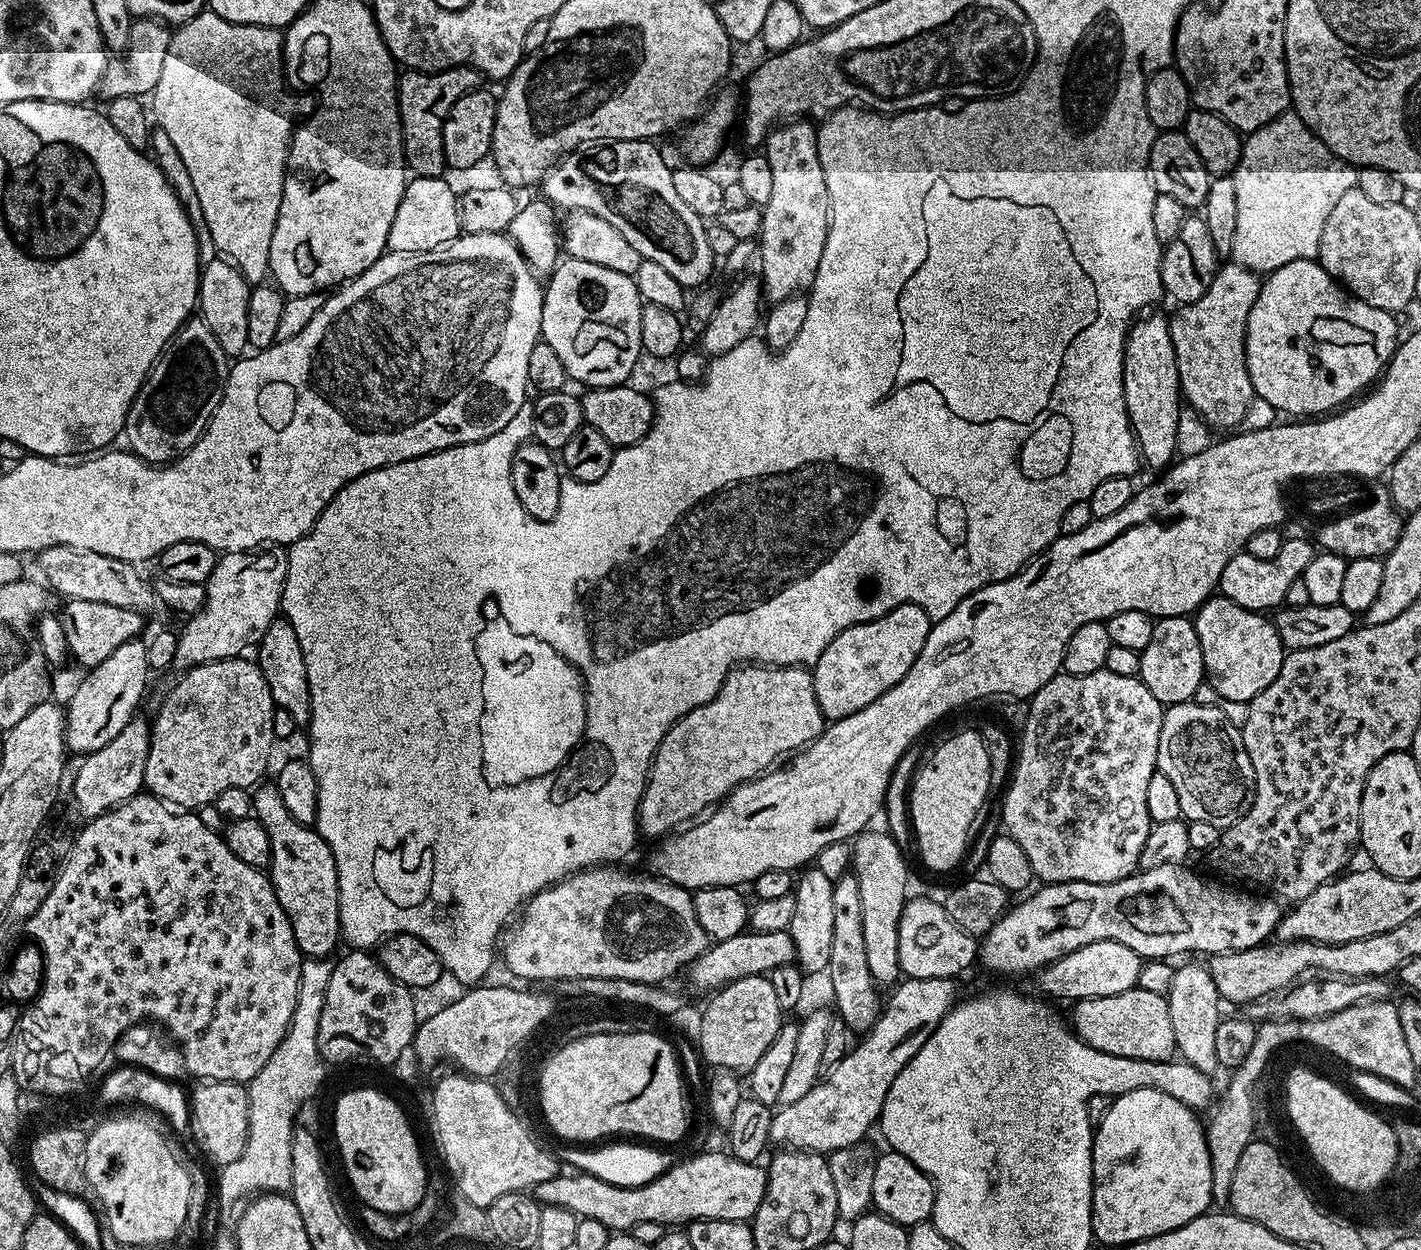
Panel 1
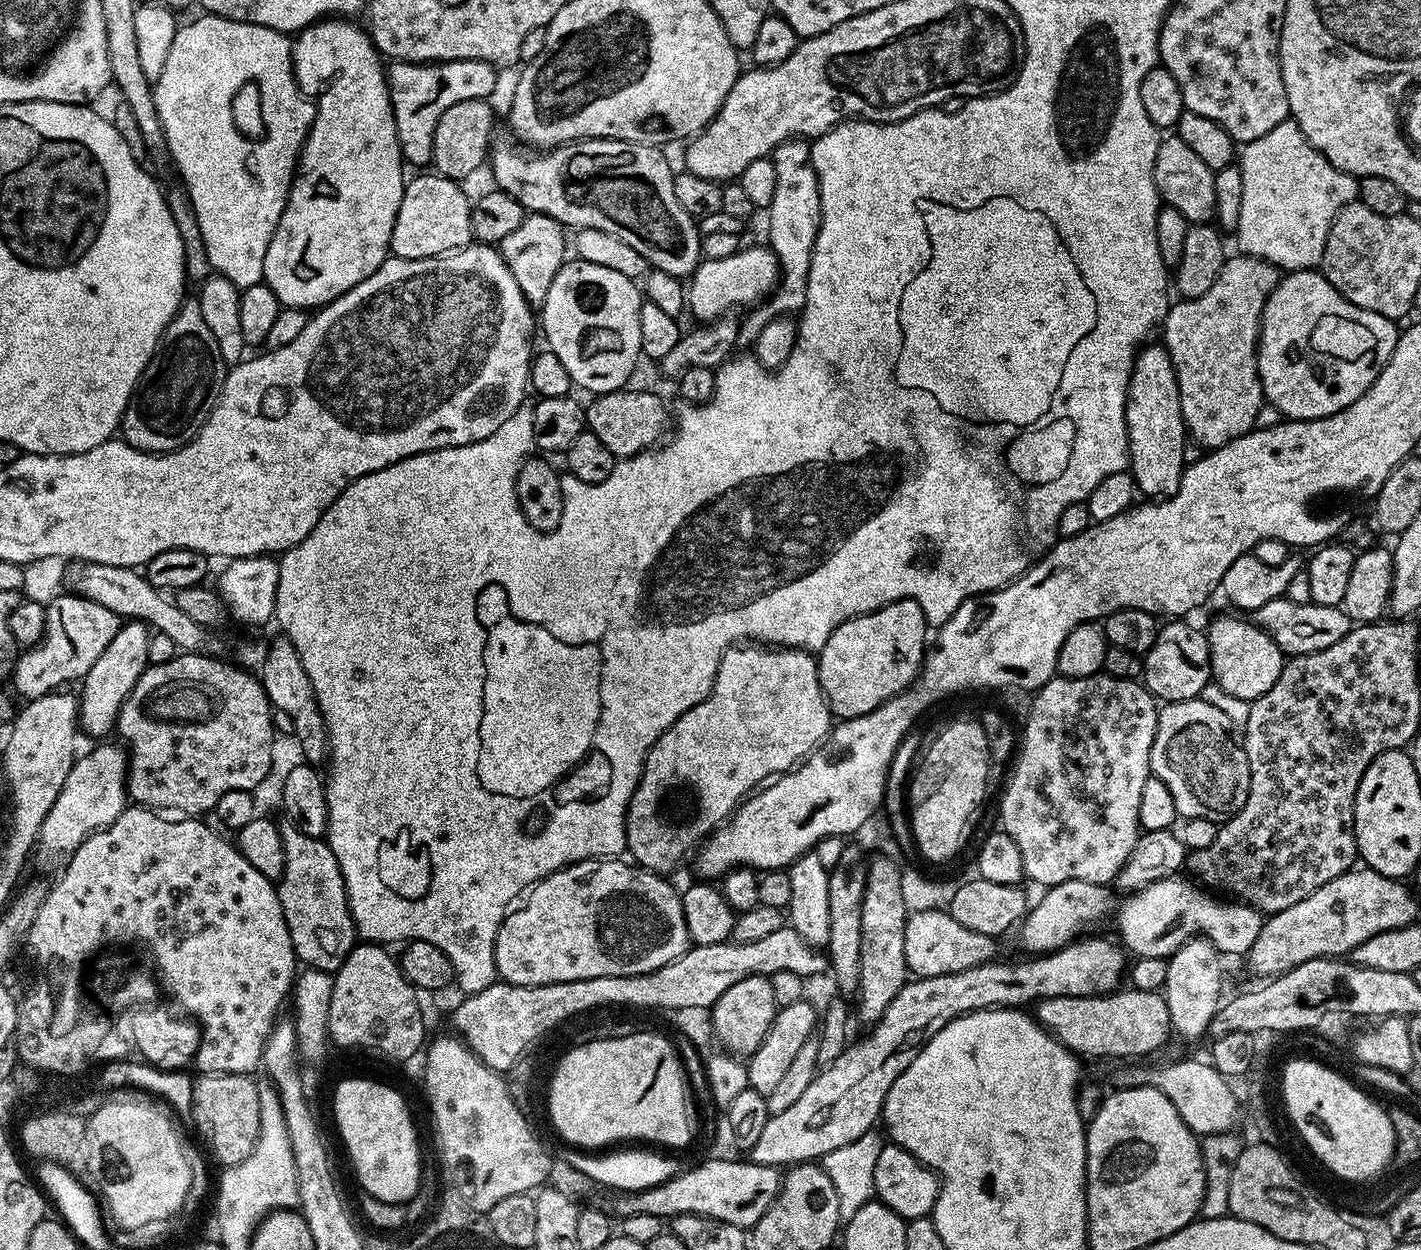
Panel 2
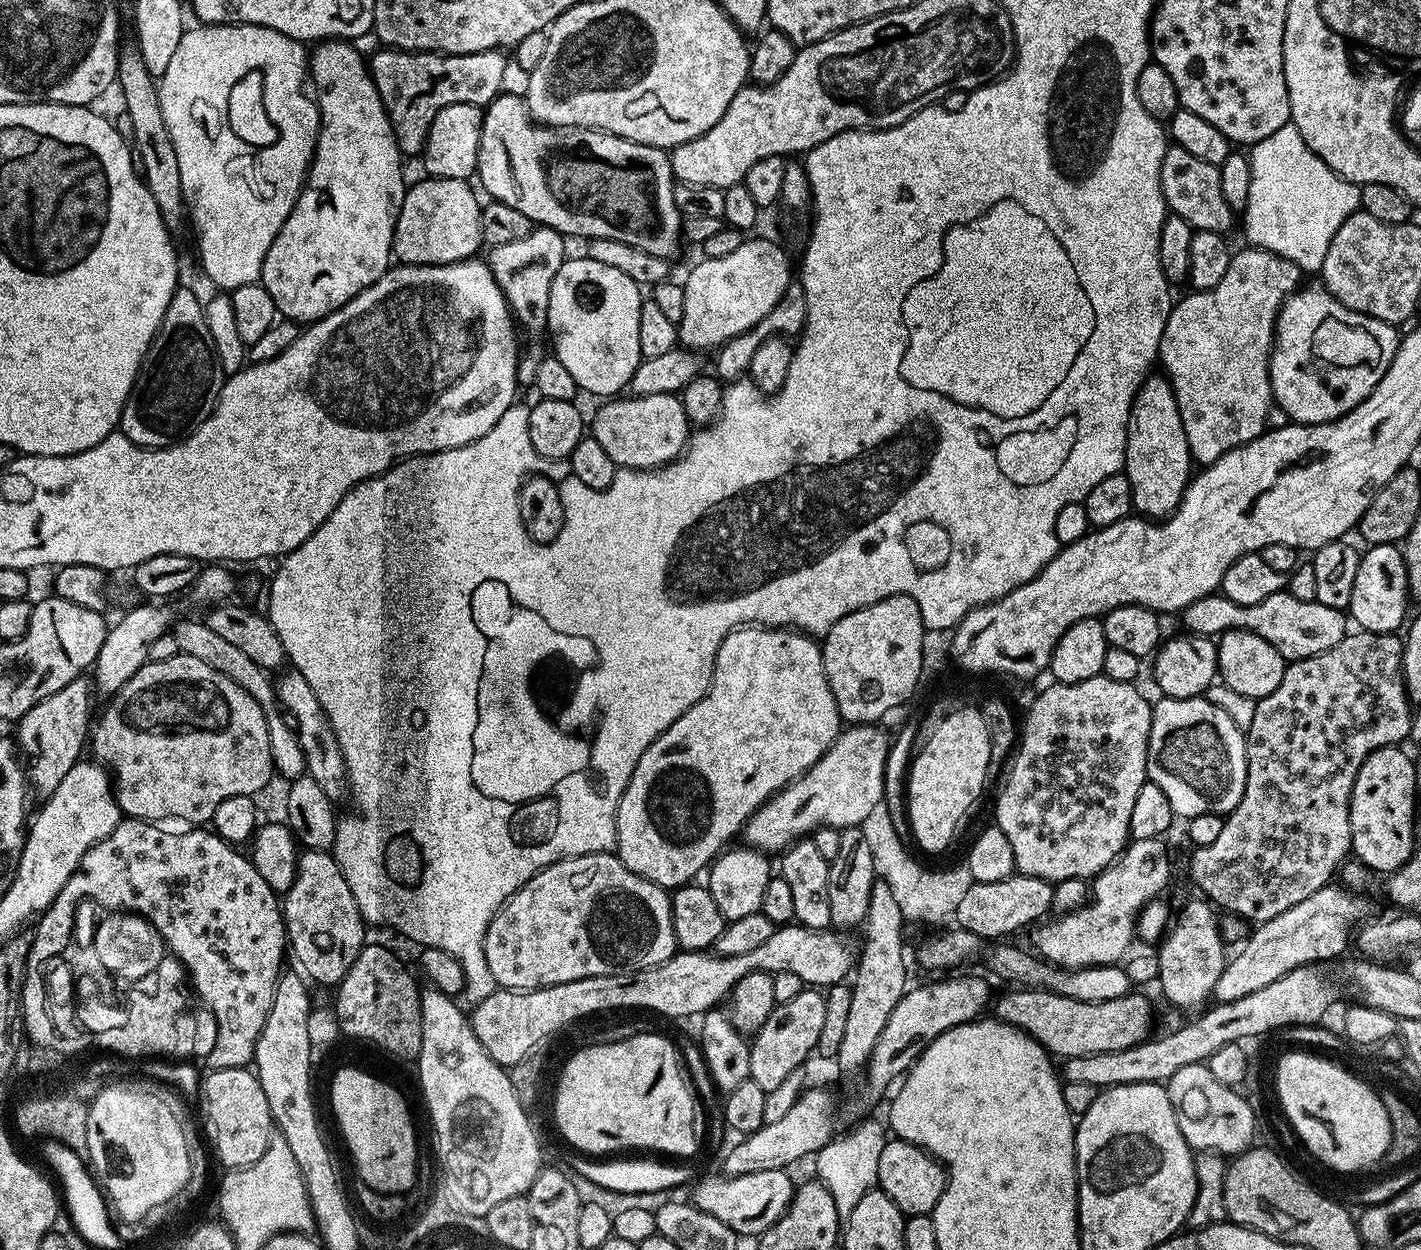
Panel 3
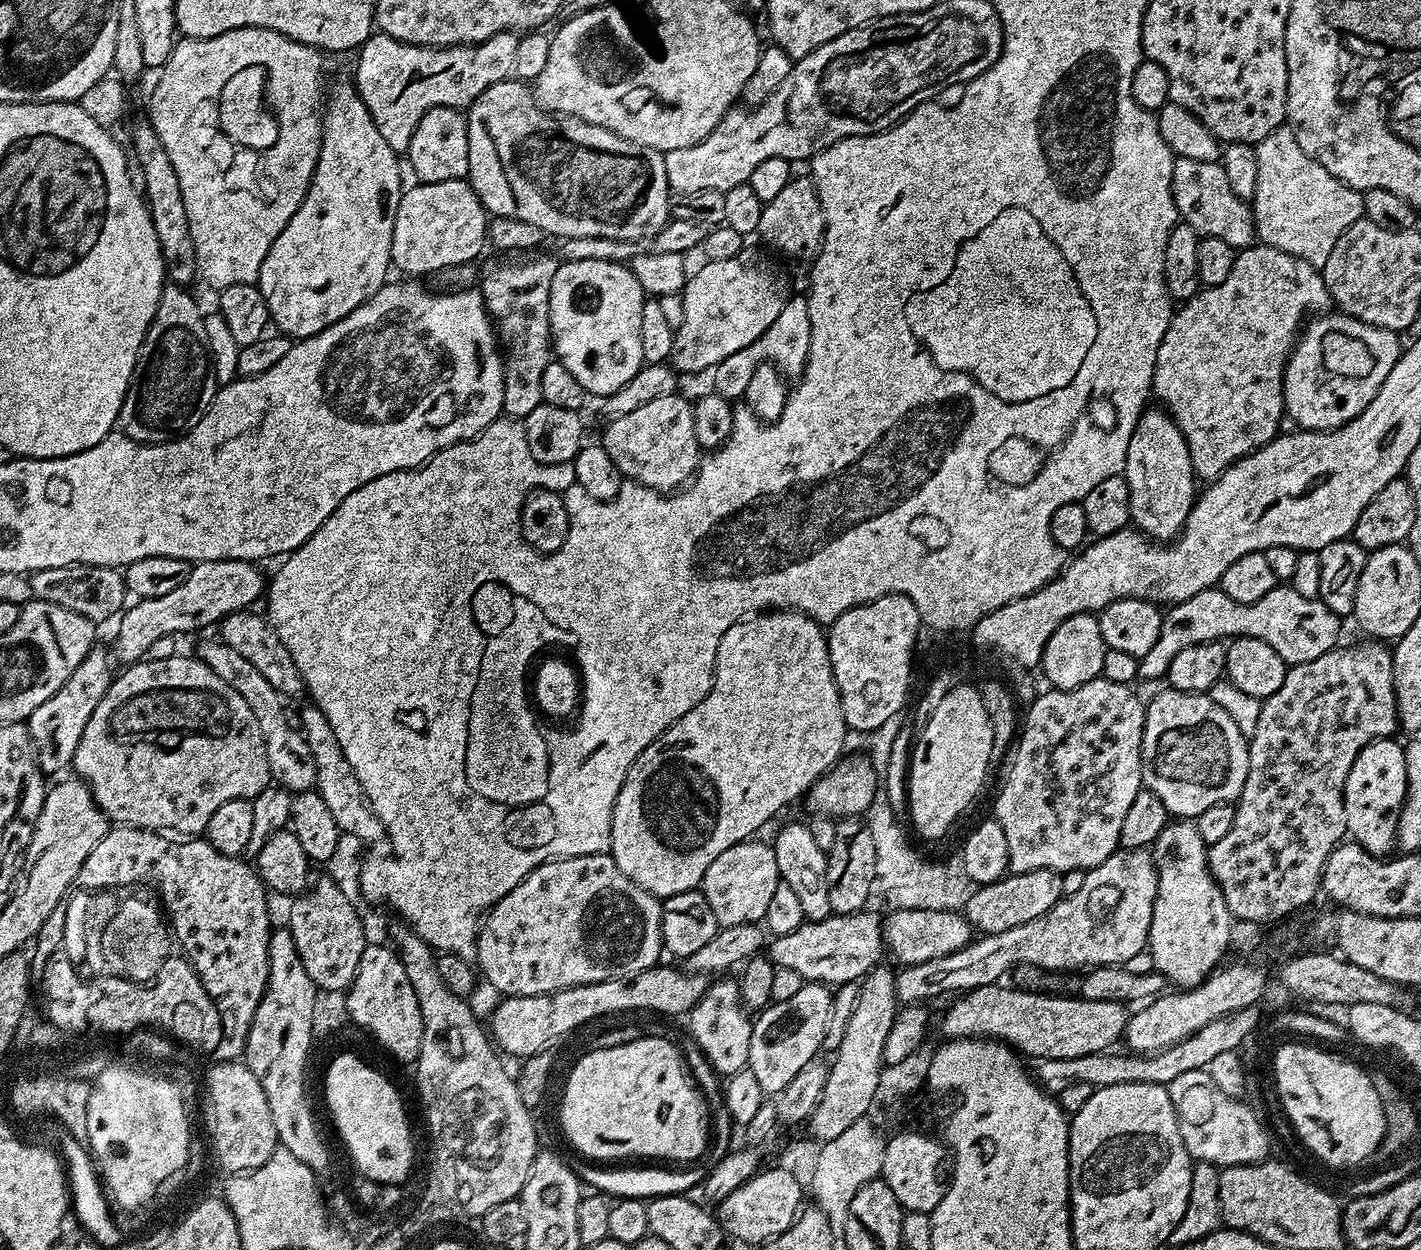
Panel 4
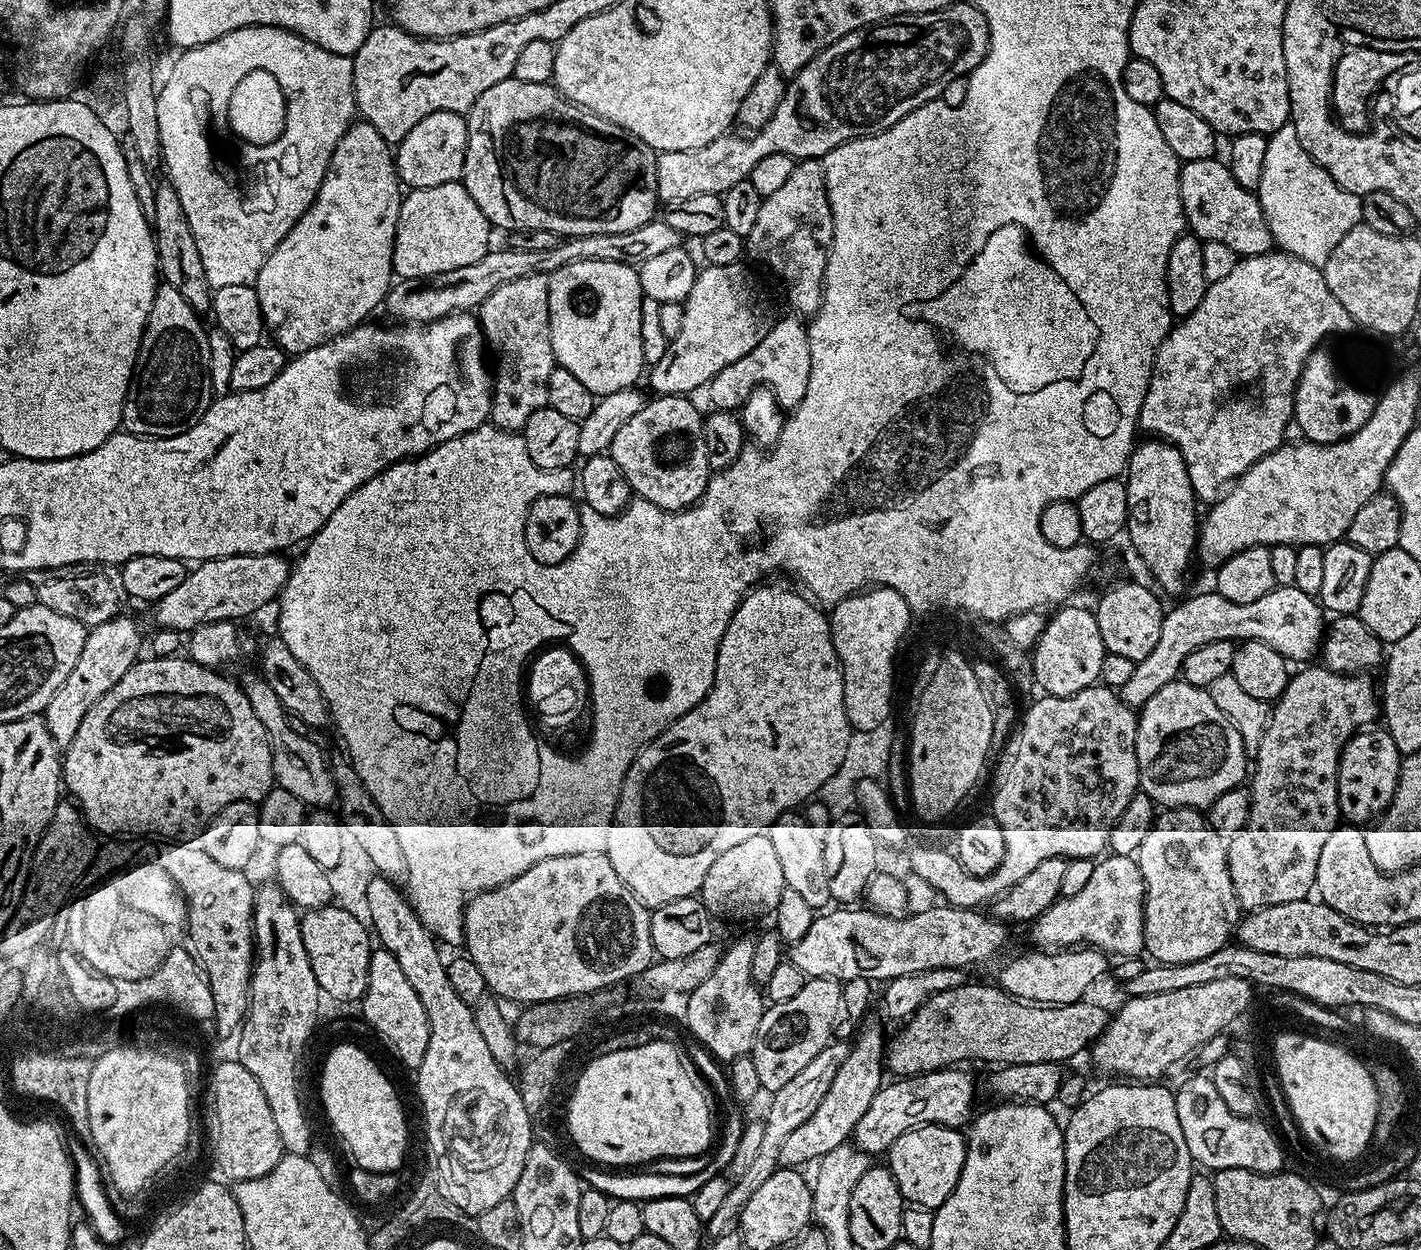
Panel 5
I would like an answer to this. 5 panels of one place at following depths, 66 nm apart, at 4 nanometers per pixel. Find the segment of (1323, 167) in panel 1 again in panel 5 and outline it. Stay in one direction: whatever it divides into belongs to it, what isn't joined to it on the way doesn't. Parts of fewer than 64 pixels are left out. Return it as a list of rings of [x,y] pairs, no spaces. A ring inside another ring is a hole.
[[[1291,122],[1268,136],[1266,163],[1262,165],[1262,182],[1258,195],[1275,247],[1317,266],[1324,265],[1326,258],[1334,254],[1334,246],[1338,246],[1338,242],[1342,242],[1342,238],[1346,238],[1346,234],[1350,234],[1350,230],[1361,223],[1360,197],[1343,192],[1338,182],[1334,182],[1334,178],[1330,178],[1322,166],[1313,162],[1310,154],[1302,150],[1302,142],[1298,142],[1298,134]]]

